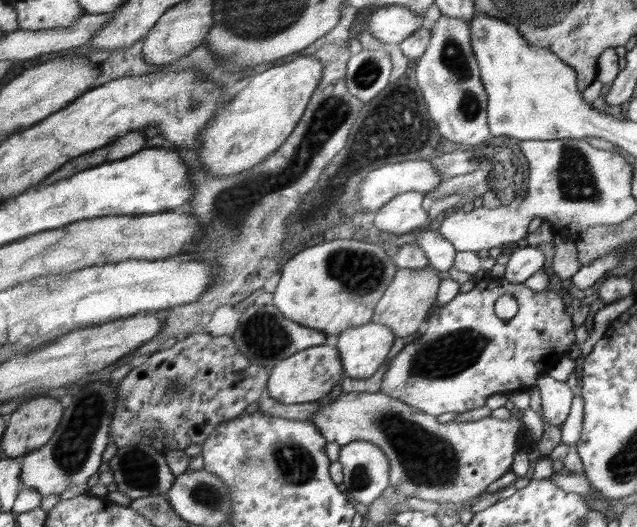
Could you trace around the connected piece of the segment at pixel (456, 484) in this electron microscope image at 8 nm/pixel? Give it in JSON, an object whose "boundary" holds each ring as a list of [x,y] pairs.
{"boundary":[[[381,391],[359,393],[342,393],[337,399],[323,399],[317,402],[319,410],[309,421],[318,426],[323,437],[339,445],[351,444],[354,441],[370,441],[378,445],[390,460],[390,485],[402,499],[417,497],[427,501],[457,503],[479,497],[493,481],[505,475],[511,469],[513,457],[519,451],[517,433],[525,427],[522,419],[510,417],[507,420],[487,416],[477,421],[449,421],[440,423],[436,416],[425,413],[406,402],[388,397]]]}

